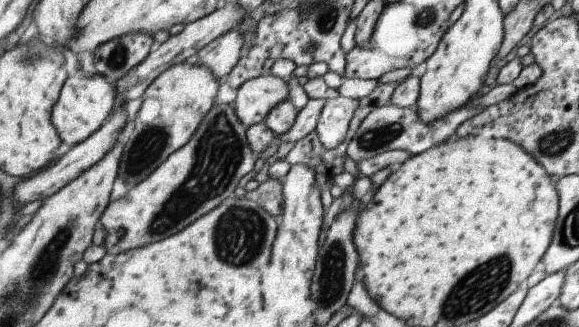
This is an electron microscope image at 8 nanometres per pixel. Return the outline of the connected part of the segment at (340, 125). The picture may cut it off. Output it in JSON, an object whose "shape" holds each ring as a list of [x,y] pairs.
{"shape":[[[337,96],[324,100],[324,107],[316,120],[314,131],[324,149],[336,147],[348,129],[353,111],[358,107],[358,100]]]}

